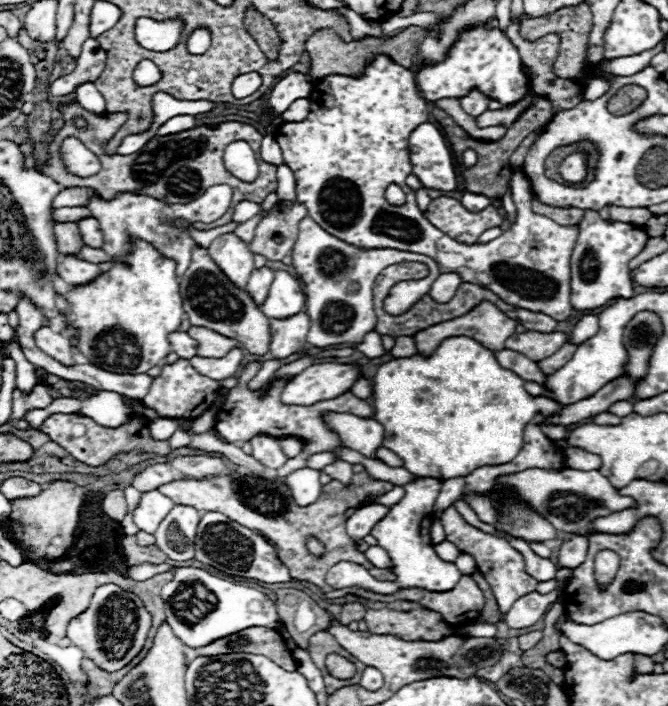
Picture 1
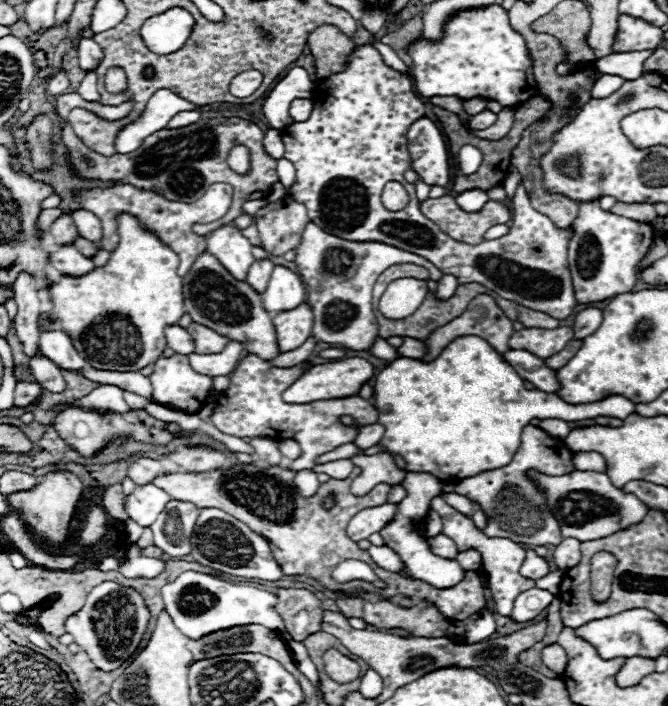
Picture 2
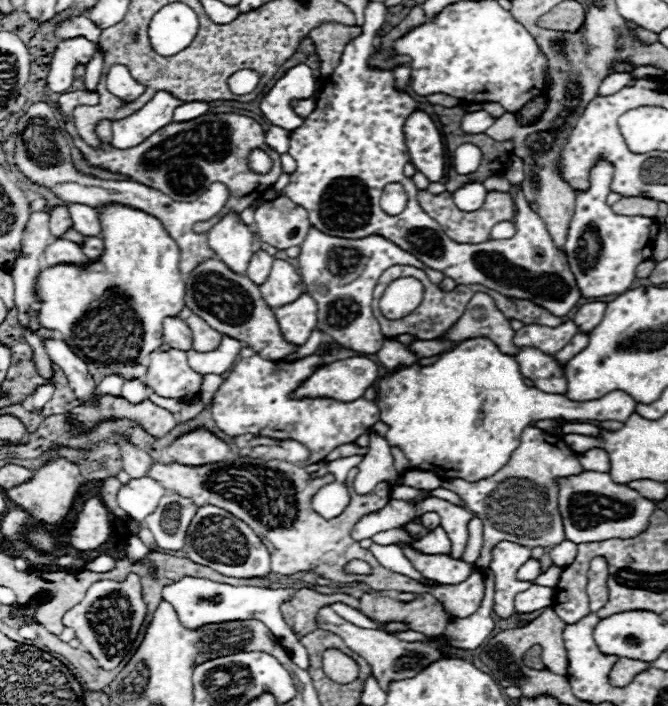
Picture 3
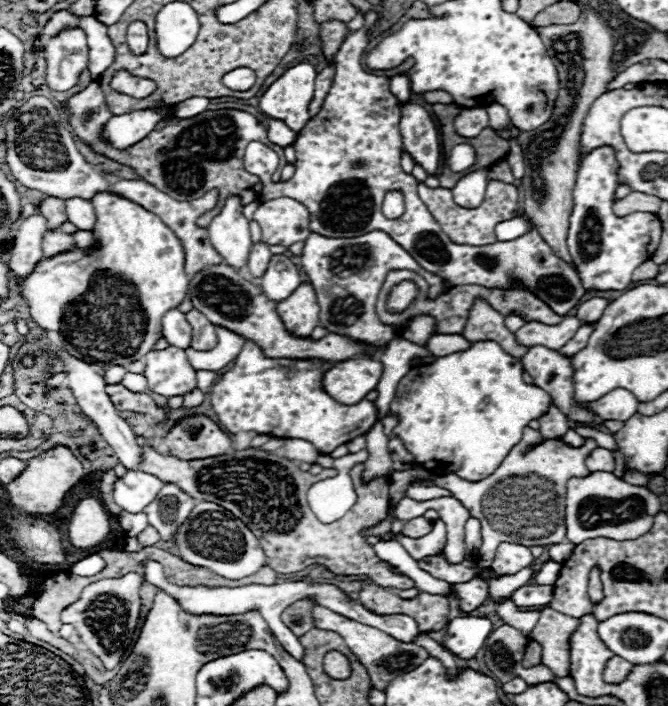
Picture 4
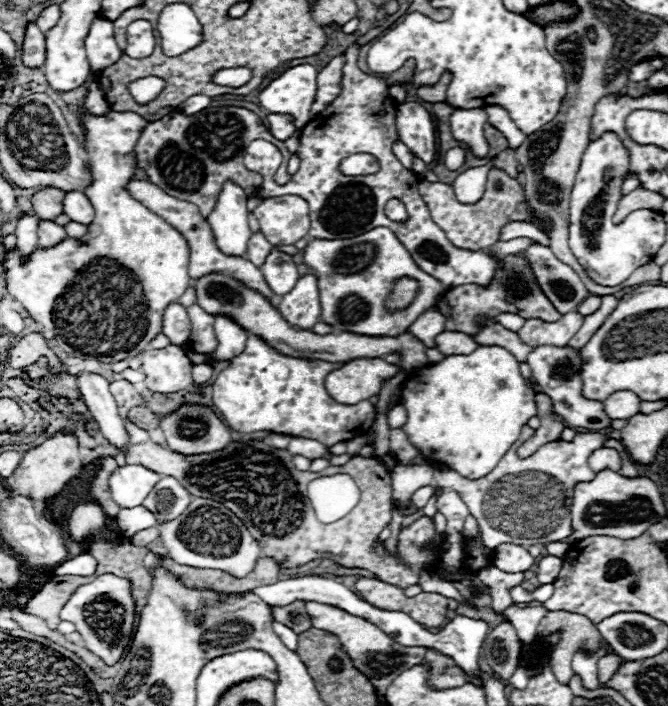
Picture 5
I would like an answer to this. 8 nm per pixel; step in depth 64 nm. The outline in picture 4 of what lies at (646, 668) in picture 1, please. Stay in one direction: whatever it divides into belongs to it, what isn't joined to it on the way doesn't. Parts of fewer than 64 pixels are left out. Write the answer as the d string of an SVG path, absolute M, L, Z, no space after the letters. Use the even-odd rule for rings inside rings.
M612 656L612 660L608 660L608 664L604 666L604 679L608 683L619 683L620 680L624 680L628 676L628 672L632 670L634 664L624 660L619 656Z

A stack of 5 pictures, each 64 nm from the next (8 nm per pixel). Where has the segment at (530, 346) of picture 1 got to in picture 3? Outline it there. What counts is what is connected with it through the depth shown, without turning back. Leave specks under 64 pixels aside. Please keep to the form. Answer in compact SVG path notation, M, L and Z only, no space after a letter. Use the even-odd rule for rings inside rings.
M568 320L556 328L540 326L540 324L526 324L520 330L516 330L514 344L520 348L534 346L534 348L540 348L542 352L556 354L574 338L576 332L578 332L578 326L574 324L574 320Z

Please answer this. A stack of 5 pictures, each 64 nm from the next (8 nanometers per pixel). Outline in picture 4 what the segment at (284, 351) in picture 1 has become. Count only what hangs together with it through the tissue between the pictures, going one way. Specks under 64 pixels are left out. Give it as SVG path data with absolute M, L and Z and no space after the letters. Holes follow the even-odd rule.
M302 282L288 300L276 304L276 312L284 320L284 326L294 336L310 336L318 326L318 300L310 282Z

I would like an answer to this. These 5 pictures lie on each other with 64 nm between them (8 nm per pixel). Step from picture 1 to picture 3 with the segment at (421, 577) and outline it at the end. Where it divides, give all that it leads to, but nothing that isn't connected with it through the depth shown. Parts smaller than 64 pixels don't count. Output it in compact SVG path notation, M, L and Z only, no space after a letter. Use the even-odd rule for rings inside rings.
M408 470L404 474L404 484L406 486L412 486L412 488L418 488L418 490L434 490L434 488L440 488L442 486L442 480L434 474L434 472L424 472L424 470ZM402 546L406 558L412 562L412 566L422 572L422 576L436 580L438 584L456 584L460 578L464 578L464 564L458 560L448 560L446 554L432 556L432 554L418 554L412 548Z

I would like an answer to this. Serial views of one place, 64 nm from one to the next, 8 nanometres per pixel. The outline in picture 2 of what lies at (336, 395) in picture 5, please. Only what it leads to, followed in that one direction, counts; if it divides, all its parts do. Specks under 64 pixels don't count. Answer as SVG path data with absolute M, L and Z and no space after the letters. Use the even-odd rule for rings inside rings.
M346 358L346 360L334 360L330 364L320 364L312 366L306 374L302 374L286 392L284 400L286 402L296 402L296 404L306 404L314 400L330 400L330 398L348 398L356 396L360 388L374 376L374 366L364 360L364 358Z

